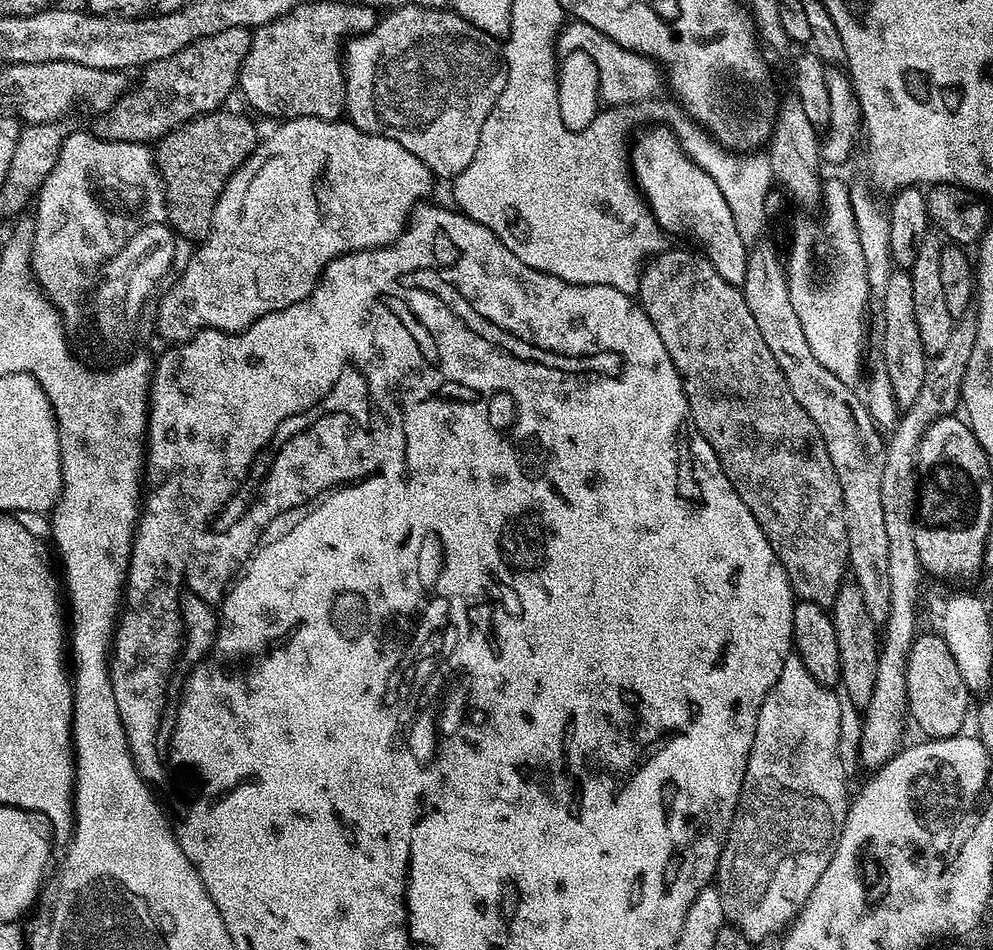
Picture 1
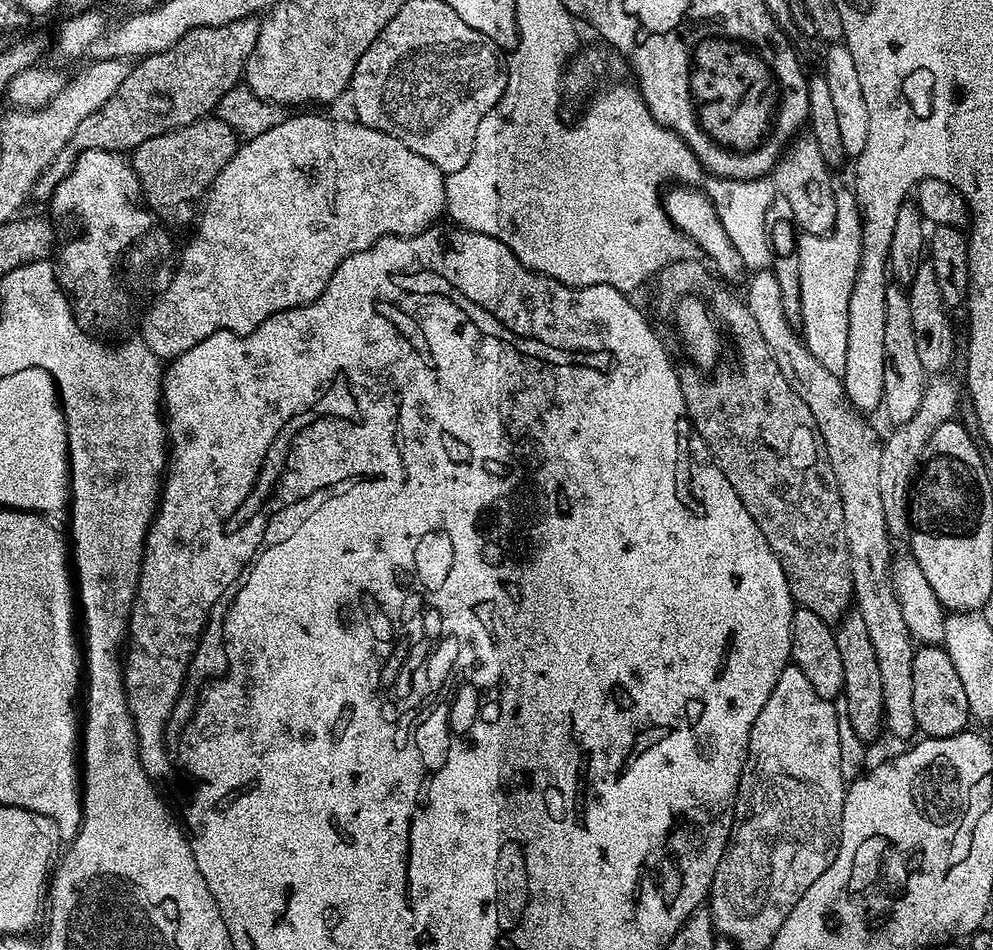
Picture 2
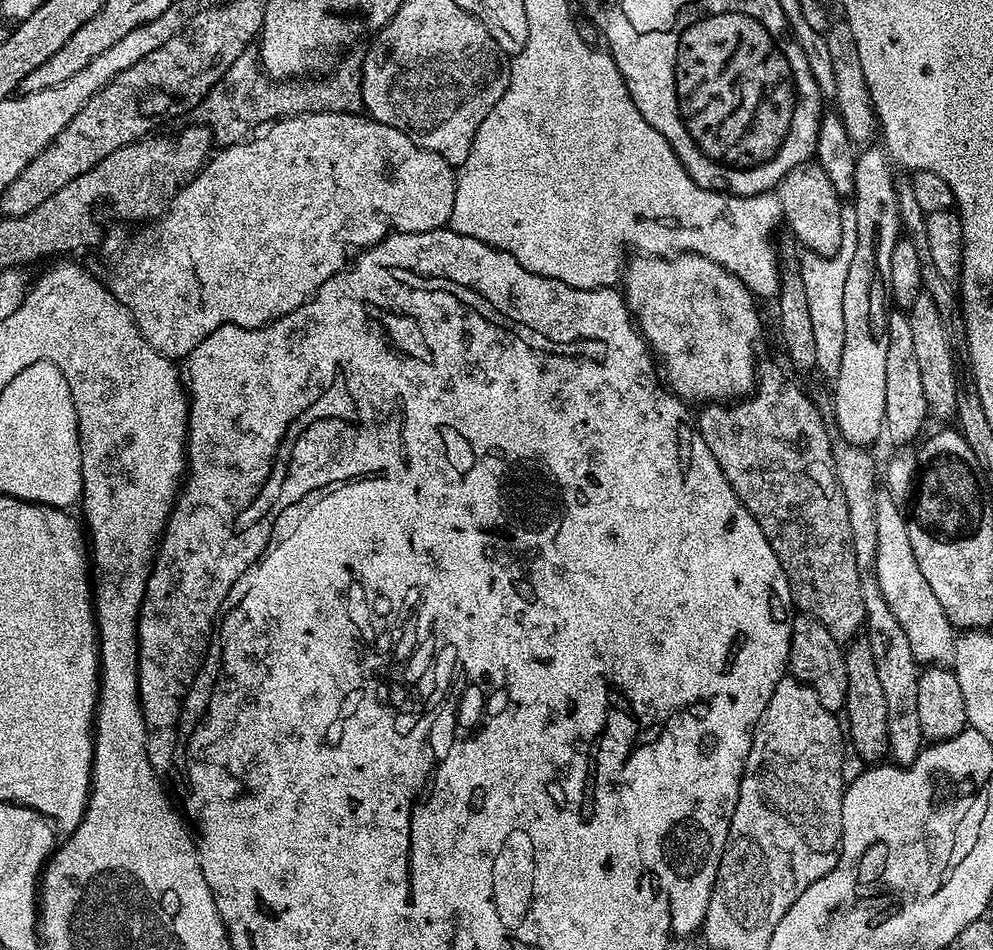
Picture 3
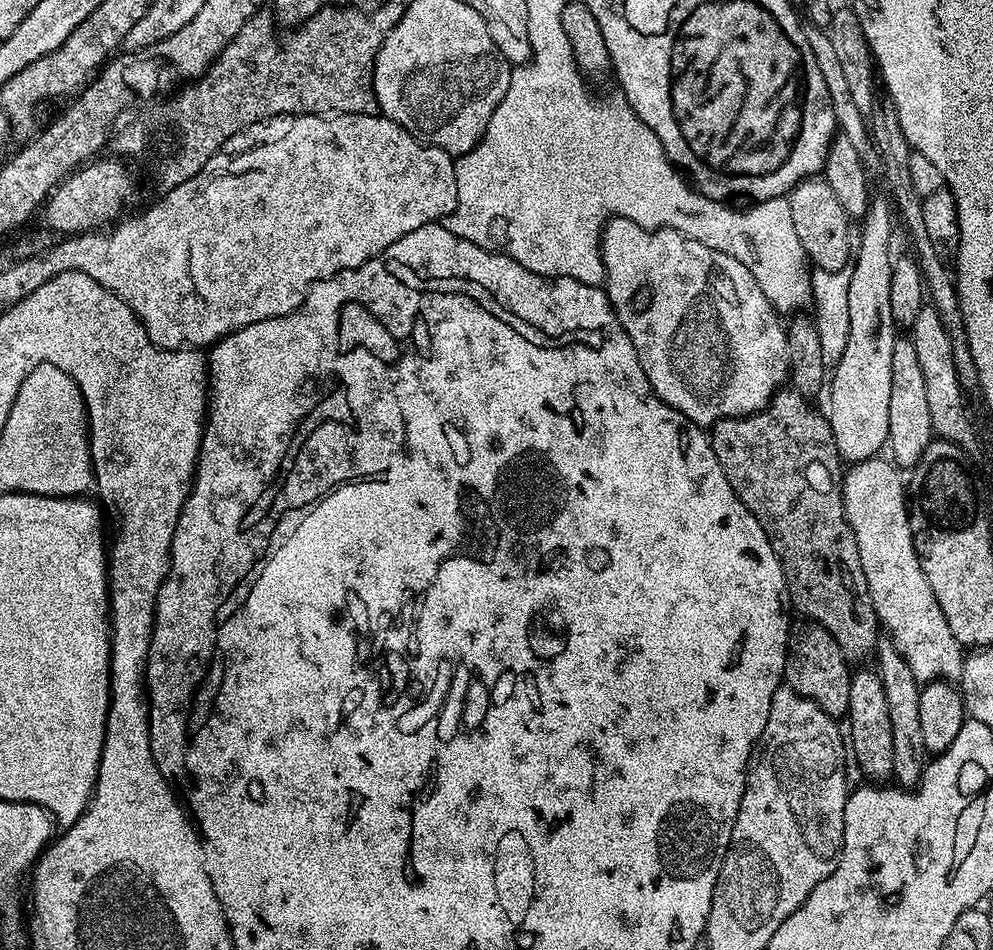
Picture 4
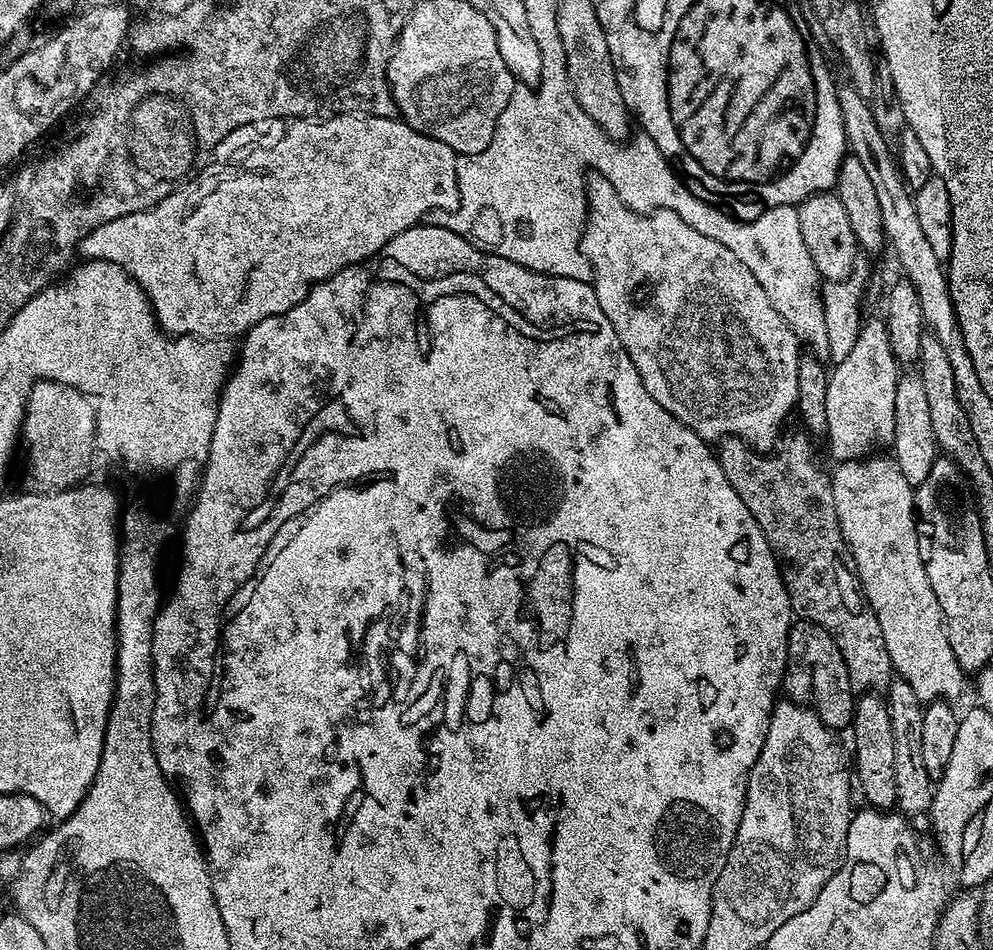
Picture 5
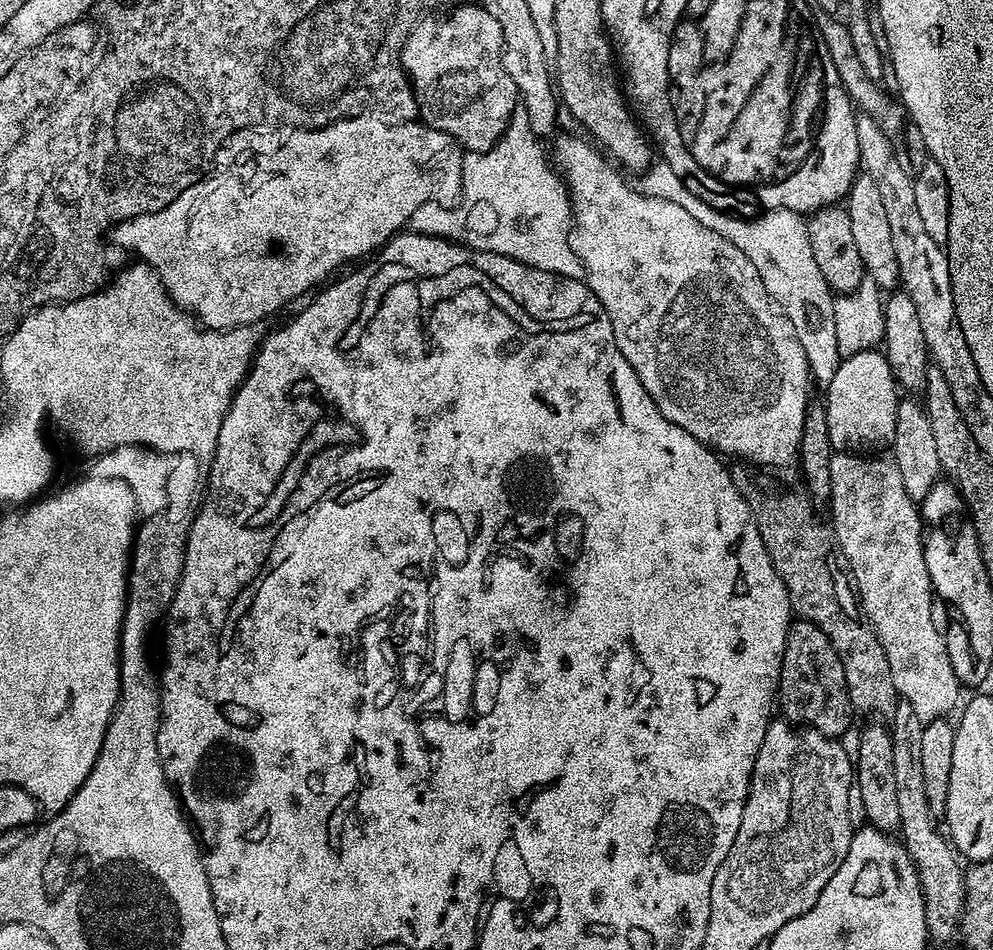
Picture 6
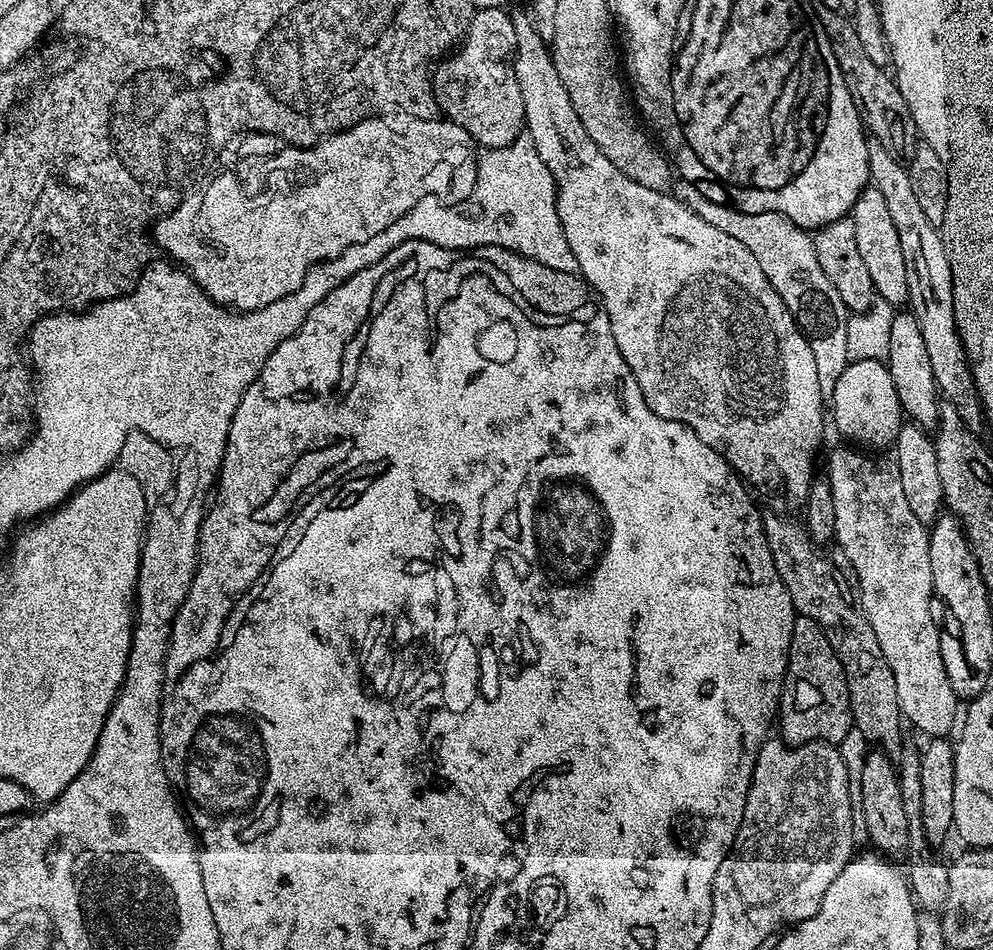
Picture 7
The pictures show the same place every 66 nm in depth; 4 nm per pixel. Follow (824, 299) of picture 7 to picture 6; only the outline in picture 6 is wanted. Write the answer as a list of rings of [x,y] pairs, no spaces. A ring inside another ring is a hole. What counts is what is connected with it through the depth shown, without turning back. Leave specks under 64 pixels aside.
[[[656,162],[643,173],[642,191],[646,196],[662,198],[666,202],[680,204],[702,226],[722,234],[750,262],[754,262],[754,270],[758,270],[758,278],[762,286],[770,294],[772,303],[784,313],[785,318],[794,326],[798,342],[802,342],[802,350],[806,350],[806,362],[812,372],[815,387],[827,390],[830,382],[834,382],[834,374],[838,374],[838,366],[842,359],[838,350],[838,333],[834,326],[834,302],[836,296],[832,288],[822,278],[822,270],[818,270],[818,262],[814,262],[814,250],[810,250],[810,234],[805,217],[798,212],[785,208],[773,208],[763,214],[751,218],[741,218],[736,214],[719,212],[711,208],[702,198],[695,196],[663,162]]]

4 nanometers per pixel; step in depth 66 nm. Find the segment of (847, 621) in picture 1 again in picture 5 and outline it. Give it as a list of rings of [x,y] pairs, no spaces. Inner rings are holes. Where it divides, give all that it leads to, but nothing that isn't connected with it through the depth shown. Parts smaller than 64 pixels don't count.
[[[864,694],[856,700],[856,709],[854,710],[854,714],[852,715],[852,723],[850,725],[850,733],[852,732],[852,748],[850,744],[850,756],[854,761],[854,780],[858,785],[858,792],[865,796],[868,799],[867,803],[871,805],[871,807],[877,810],[888,810],[895,805],[896,795],[898,794],[898,789],[896,789],[896,785],[894,783],[894,730],[892,729],[892,723],[890,722],[890,714],[888,713],[888,702],[887,699],[883,695],[880,694]]]

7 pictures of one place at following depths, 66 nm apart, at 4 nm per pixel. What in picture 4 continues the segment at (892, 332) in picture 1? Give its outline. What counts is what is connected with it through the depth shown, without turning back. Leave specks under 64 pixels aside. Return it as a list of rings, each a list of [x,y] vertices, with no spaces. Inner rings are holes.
[[[911,338],[893,339],[890,354],[890,426],[887,451],[901,469],[916,468],[924,451],[932,445],[934,433],[930,422],[930,405],[926,399],[926,386],[922,370],[918,367],[918,353]]]

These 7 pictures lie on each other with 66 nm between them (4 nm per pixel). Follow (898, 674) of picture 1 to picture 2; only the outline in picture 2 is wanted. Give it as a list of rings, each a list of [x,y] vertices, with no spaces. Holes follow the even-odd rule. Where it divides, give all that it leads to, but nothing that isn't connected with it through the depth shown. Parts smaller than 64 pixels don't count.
[[[952,374],[933,375],[924,385],[922,403],[918,406],[914,418],[910,418],[910,422],[905,424],[895,425],[891,429],[892,433],[883,441],[882,463],[878,469],[878,487],[882,493],[882,510],[886,510],[889,537],[909,535],[910,493],[924,459],[924,451],[930,438],[934,438],[934,430],[938,430],[938,426],[942,426],[957,415],[955,412],[960,404],[960,394],[962,398],[961,381],[959,384]]]

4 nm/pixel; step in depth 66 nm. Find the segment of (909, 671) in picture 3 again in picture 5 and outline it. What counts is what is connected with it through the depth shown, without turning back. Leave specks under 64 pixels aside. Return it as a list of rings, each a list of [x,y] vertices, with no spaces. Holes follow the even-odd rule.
[[[899,678],[893,679],[888,685],[886,699],[894,730],[894,783],[898,789],[895,807],[900,815],[915,827],[917,824],[918,827],[927,829],[932,811],[934,778],[922,763],[922,714],[925,705],[918,698],[918,694],[914,694],[910,684]]]

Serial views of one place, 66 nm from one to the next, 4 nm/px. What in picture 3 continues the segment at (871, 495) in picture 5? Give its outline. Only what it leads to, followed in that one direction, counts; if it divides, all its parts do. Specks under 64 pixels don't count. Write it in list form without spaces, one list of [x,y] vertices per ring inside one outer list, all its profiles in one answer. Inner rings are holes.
[[[887,494],[876,501],[878,590],[882,590],[886,606],[894,610],[894,618],[898,618],[902,630],[906,630],[906,639],[910,642],[914,658],[924,666],[948,666],[952,662],[957,633],[946,618],[946,610],[942,610],[942,602],[938,602],[934,590],[930,590],[930,582],[926,582],[926,578],[922,578],[922,570],[918,570],[918,562],[910,546],[908,521],[905,513],[900,513],[900,508],[901,505]]]

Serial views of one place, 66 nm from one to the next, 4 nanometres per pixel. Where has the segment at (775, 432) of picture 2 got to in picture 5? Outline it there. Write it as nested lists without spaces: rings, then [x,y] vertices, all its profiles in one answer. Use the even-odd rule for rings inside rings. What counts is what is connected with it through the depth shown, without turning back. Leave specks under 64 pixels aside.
[[[804,430],[797,431],[793,436],[785,435],[771,454],[757,452],[751,444],[737,436],[725,436],[718,444],[722,474],[726,474],[726,482],[734,486],[738,498],[746,502],[746,510],[754,514],[754,522],[758,522],[770,550],[775,554],[793,613],[799,619],[814,621],[826,629],[830,638],[834,638],[842,654],[842,662],[846,662],[846,674],[853,693],[880,694],[894,679],[886,638],[882,638],[882,626],[878,626],[878,618],[860,588],[854,558],[848,552],[848,543],[840,529],[838,514],[834,510],[832,477],[815,460],[813,437]]]

